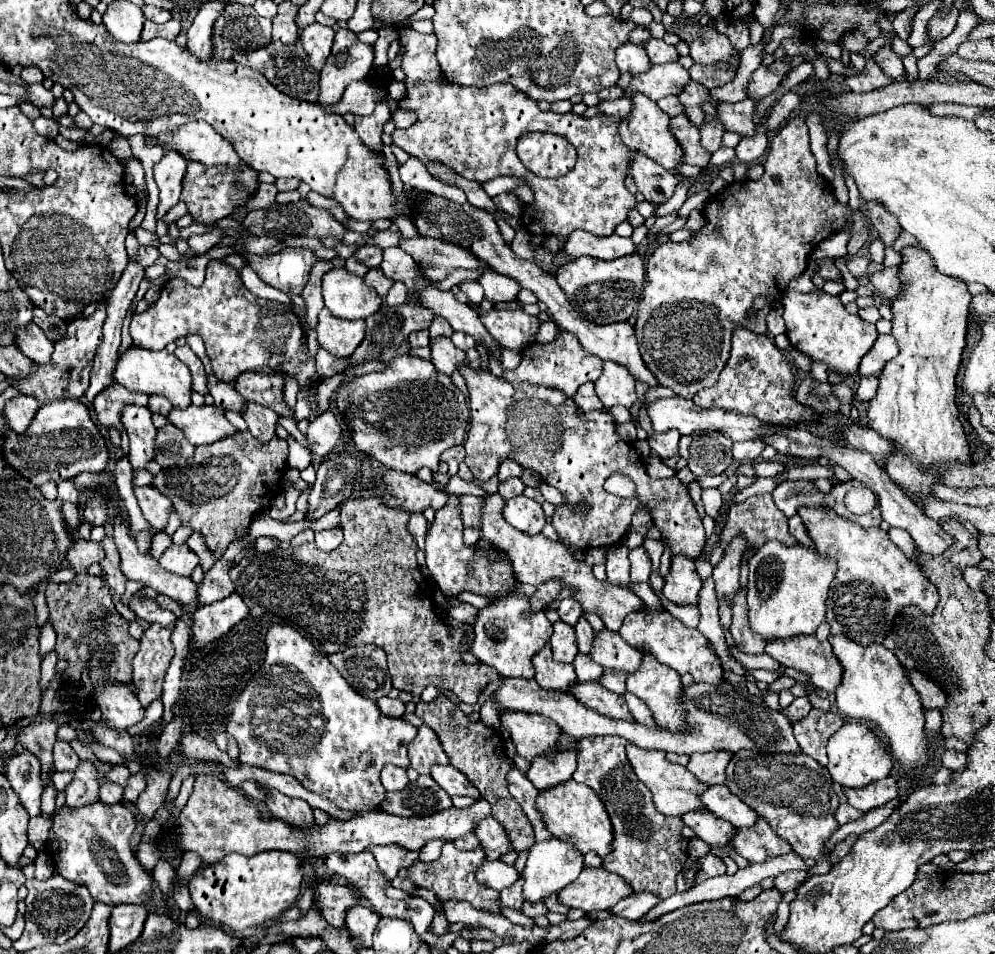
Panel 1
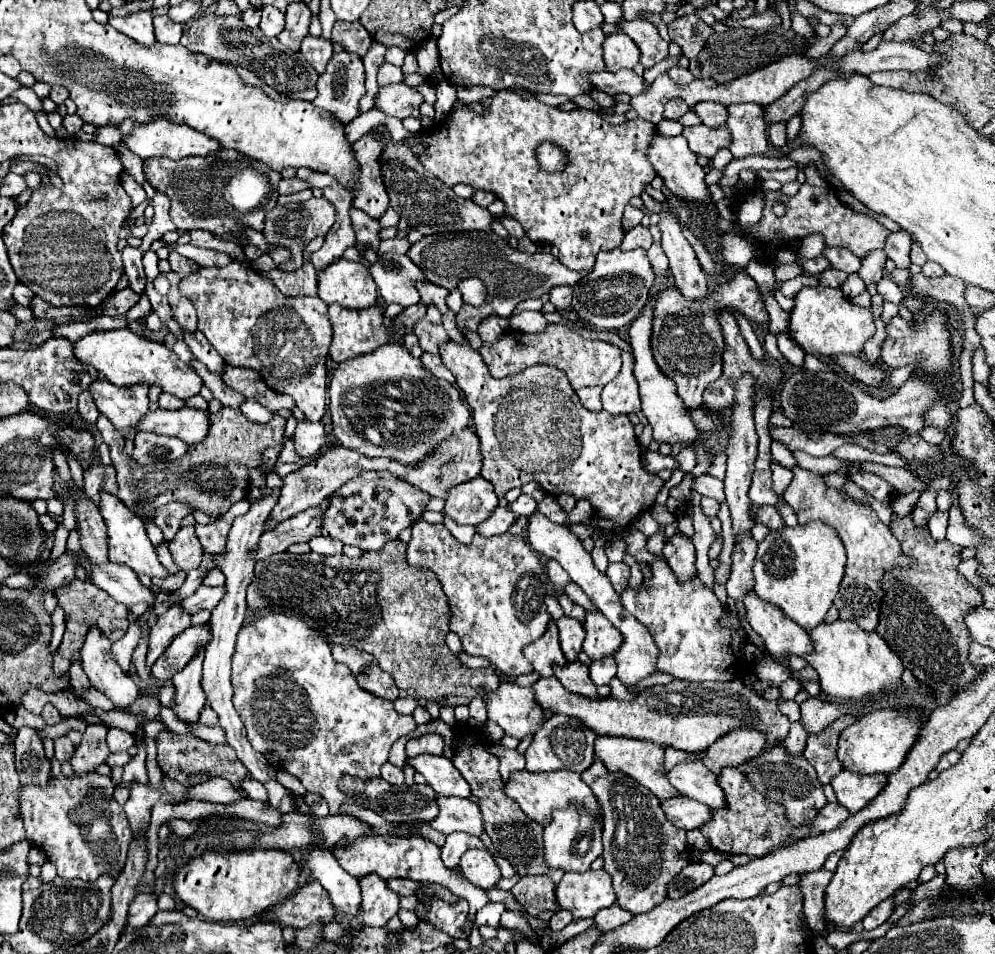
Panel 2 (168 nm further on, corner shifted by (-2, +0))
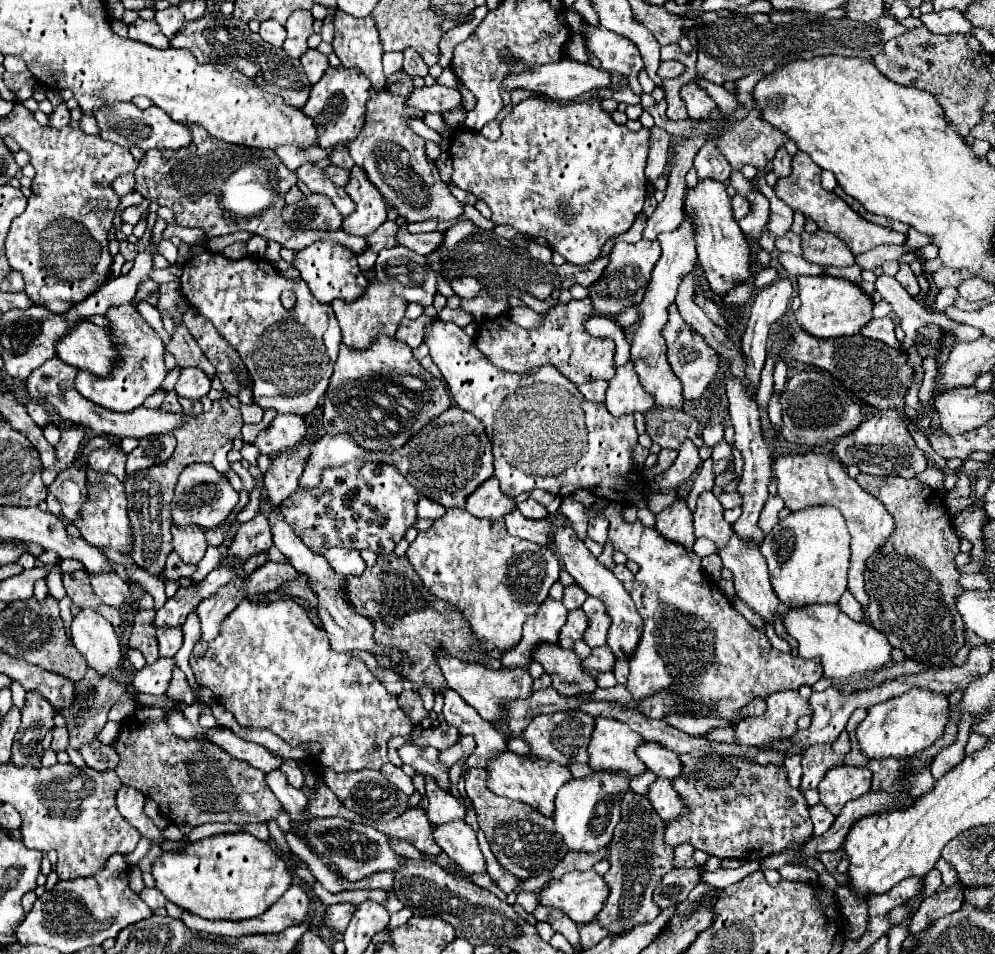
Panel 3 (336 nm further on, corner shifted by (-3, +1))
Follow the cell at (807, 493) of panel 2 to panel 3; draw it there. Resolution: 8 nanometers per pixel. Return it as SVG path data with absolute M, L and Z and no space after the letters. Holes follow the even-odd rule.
M778 453L772 459L772 473L778 481L778 495L782 497L784 505L792 511L806 509L812 505L834 505L842 511L850 535L852 535L852 561L850 561L850 577L848 577L848 591L860 601L862 609L868 607L868 595L864 591L864 565L866 559L876 551L888 535L894 531L894 519L888 515L884 505L870 493L866 493L856 479L848 477L846 467L824 453Z

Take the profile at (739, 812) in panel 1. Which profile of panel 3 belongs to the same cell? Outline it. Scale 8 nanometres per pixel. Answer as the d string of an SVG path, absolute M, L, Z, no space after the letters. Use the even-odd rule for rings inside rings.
M644 741L642 745L638 745L636 755L644 761L646 769L658 777L674 779L680 775L682 765L680 765L678 755L656 741Z

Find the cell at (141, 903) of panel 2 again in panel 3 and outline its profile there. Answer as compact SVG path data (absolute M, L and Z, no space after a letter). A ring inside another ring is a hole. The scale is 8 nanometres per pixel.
M154 887L154 889L144 889L142 893L140 893L140 899L150 907L150 909L156 909L156 907L164 907L166 905L166 897Z

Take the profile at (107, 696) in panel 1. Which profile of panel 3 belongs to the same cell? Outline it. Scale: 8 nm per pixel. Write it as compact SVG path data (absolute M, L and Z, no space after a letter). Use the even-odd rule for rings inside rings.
M82 609L72 625L72 643L98 673L110 673L120 683L128 683L128 673L120 669L122 653L114 627L96 611Z

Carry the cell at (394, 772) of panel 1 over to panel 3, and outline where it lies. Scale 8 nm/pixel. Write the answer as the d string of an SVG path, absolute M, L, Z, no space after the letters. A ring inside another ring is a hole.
M386 763L380 771L384 773L384 777L386 777L388 781L392 781L392 783L394 783L398 789L402 789L406 795L412 795L412 793L414 793L412 779L410 779L400 767L396 767L396 765L392 765L392 763Z

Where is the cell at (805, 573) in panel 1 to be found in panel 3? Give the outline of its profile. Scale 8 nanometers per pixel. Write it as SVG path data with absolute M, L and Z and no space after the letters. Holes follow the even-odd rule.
M816 505L792 511L762 541L760 553L768 561L770 581L786 607L838 603L848 583L850 533L840 509Z

